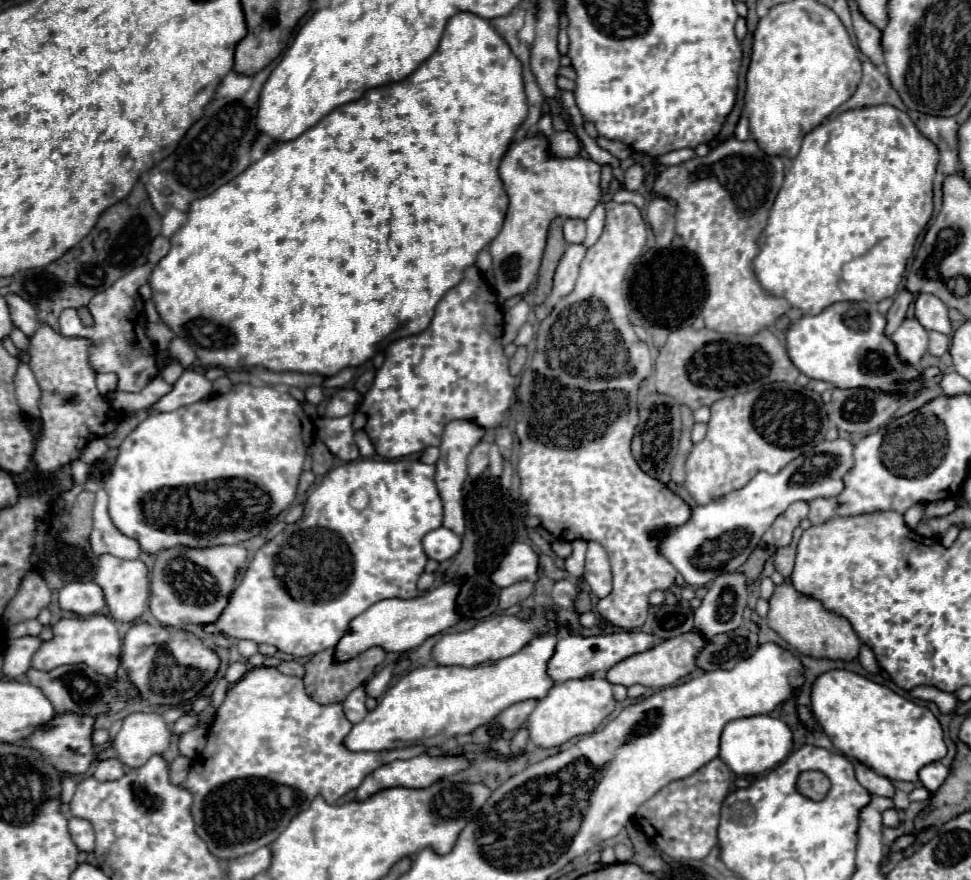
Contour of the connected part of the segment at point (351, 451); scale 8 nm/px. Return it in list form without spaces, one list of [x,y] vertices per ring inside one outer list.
[[[355,412],[342,418],[320,418],[316,422],[316,436],[330,448],[334,456],[344,462],[360,458],[352,430],[354,414]]]

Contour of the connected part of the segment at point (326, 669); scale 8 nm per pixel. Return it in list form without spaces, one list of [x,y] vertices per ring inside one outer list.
[[[378,646],[364,650],[362,654],[358,654],[356,658],[348,660],[348,662],[336,662],[334,660],[334,648],[322,650],[316,656],[312,656],[312,660],[304,666],[306,668],[306,676],[304,676],[304,684],[306,684],[306,692],[320,704],[334,704],[334,702],[344,702],[344,698],[362,682],[366,682],[368,678],[372,678],[374,670],[378,668],[378,664],[382,664],[386,658],[386,652]]]

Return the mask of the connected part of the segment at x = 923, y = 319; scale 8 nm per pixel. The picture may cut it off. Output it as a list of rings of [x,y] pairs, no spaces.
[[[920,294],[916,300],[916,318],[926,330],[936,330],[942,334],[952,332],[952,322],[948,318],[948,308],[934,294]]]

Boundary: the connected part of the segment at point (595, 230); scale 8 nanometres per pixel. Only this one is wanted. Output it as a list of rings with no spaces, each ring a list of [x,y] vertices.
[[[600,202],[594,212],[590,214],[590,218],[586,220],[586,226],[588,226],[588,232],[586,232],[586,238],[582,242],[584,248],[590,248],[602,234],[602,228],[604,228],[604,202]]]

